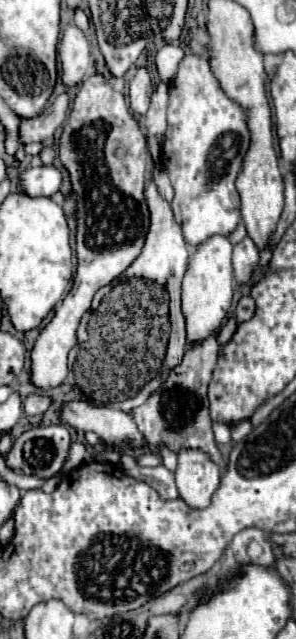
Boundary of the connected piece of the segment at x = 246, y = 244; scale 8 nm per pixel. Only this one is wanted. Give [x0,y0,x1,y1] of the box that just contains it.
[233,236,259,284]

